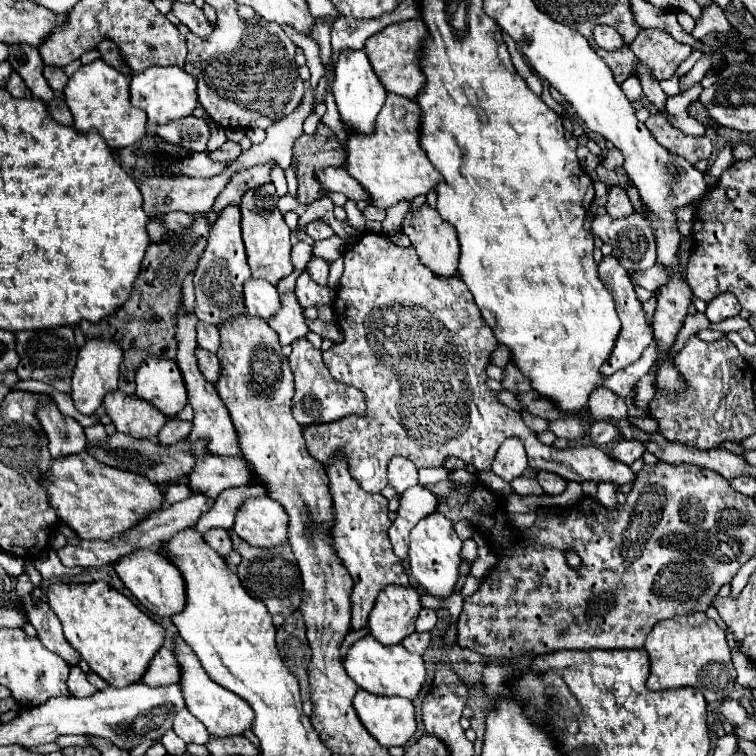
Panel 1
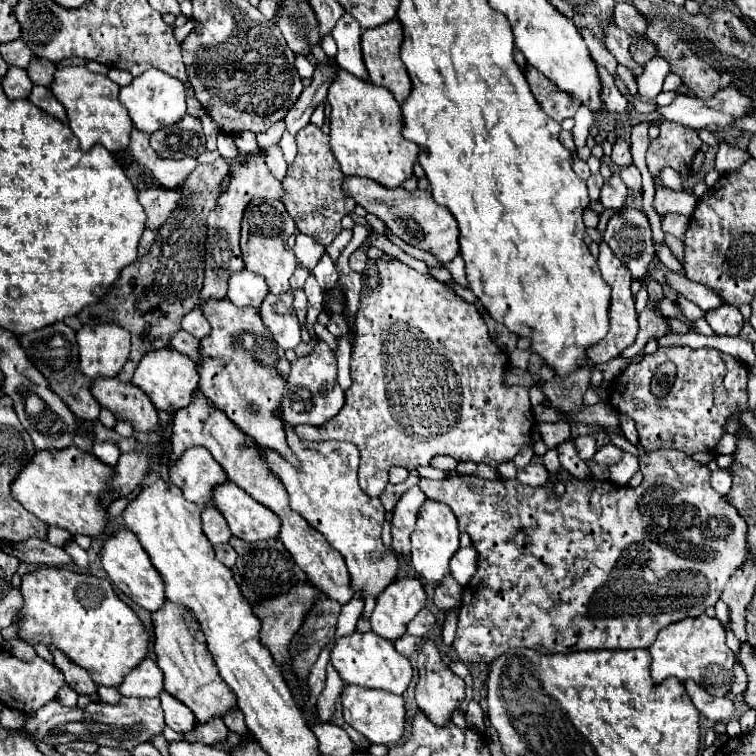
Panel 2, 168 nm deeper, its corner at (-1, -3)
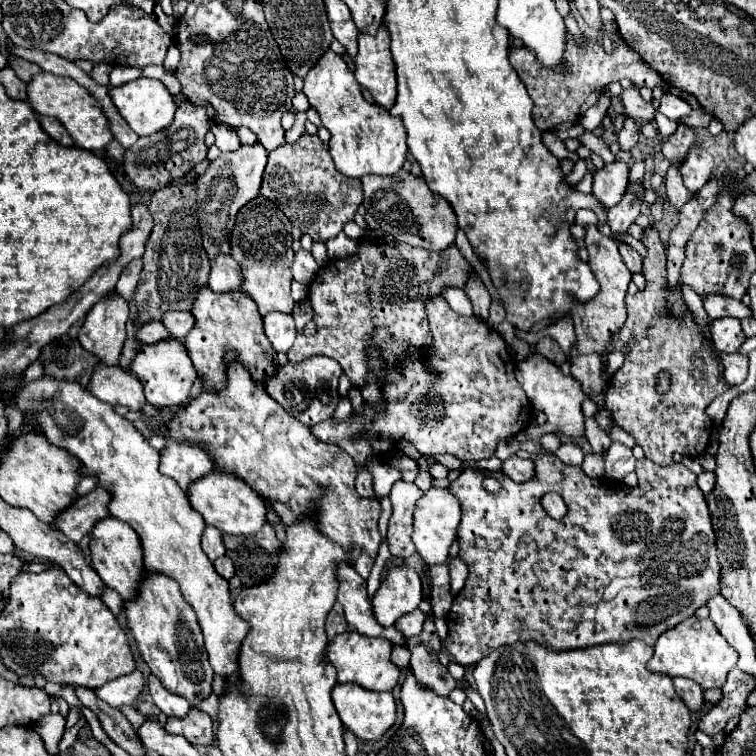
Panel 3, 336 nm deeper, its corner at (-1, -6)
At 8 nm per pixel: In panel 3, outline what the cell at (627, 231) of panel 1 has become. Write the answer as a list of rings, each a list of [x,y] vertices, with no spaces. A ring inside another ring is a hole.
[[[642,182],[628,184],[622,200],[608,210],[608,224],[610,224],[612,232],[626,232],[628,226],[638,218],[640,206],[644,200],[644,190],[646,188]]]

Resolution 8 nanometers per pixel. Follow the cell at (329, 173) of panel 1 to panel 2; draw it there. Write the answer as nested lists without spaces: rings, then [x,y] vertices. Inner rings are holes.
[[[344,177],[342,189],[368,213],[380,217],[388,225],[388,229],[398,235],[404,243],[432,253],[438,263],[450,263],[460,253],[456,219],[452,219],[452,213],[446,207],[438,207],[438,203],[428,191],[406,193],[402,187],[398,191],[384,191],[384,187],[380,187],[378,183],[360,177]]]

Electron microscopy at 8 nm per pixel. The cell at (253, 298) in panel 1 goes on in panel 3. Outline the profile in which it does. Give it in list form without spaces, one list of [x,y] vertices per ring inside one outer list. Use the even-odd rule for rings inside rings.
[[[218,254],[210,264],[208,286],[216,292],[240,288],[240,266],[236,266],[236,262],[228,254]]]

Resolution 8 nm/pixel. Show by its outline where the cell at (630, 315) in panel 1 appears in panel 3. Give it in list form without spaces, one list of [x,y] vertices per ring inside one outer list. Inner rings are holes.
[[[594,224],[586,226],[584,242],[586,242],[586,250],[588,250],[588,266],[594,272],[596,280],[600,282],[600,292],[588,302],[576,302],[570,308],[570,316],[572,316],[574,328],[576,328],[578,348],[582,352],[606,352],[608,338],[616,330],[620,330],[620,326],[624,324],[624,318],[626,318],[624,296],[628,292],[628,284],[630,284],[632,274],[626,268],[626,264],[622,262],[622,256],[618,252],[618,244],[612,238],[602,236],[598,226],[594,226]]]

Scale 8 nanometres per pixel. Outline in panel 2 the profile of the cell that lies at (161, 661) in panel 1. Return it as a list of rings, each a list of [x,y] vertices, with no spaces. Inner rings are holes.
[[[146,657],[132,673],[126,675],[118,691],[128,697],[158,697],[164,691],[162,669],[154,659]]]

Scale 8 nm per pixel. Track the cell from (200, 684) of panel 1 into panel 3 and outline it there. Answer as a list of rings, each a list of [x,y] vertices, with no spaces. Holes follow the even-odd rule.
[[[146,572],[138,586],[136,598],[124,602],[124,610],[136,646],[148,668],[160,678],[162,686],[184,696],[190,706],[196,706],[208,698],[212,692],[214,672],[208,662],[196,614],[180,594],[180,586],[164,574]]]

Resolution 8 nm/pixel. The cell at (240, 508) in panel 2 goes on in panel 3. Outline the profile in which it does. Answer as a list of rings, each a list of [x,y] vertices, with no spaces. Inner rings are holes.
[[[216,470],[192,482],[186,490],[186,496],[190,506],[198,514],[202,514],[206,524],[218,528],[224,534],[256,534],[256,530],[260,530],[260,526],[266,522],[264,500],[240,480],[230,478],[226,474],[216,474]]]

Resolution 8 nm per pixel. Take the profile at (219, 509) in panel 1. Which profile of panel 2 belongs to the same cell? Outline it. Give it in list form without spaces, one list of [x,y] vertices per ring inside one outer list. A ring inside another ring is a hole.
[[[212,503],[202,511],[202,523],[204,523],[204,533],[212,545],[228,543],[228,539],[232,537],[224,515]]]

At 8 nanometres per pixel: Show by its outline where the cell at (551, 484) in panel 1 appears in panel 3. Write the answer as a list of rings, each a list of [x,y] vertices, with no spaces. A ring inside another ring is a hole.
[[[510,456],[502,462],[500,470],[514,482],[528,482],[528,478],[532,478],[532,472],[534,472],[534,462],[522,460],[518,456]]]

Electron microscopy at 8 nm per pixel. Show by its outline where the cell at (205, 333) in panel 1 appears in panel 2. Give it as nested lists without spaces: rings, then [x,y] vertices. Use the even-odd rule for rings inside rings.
[[[196,307],[182,319],[182,329],[188,331],[190,335],[194,335],[196,339],[204,339],[210,333],[210,323],[206,321],[204,313]]]

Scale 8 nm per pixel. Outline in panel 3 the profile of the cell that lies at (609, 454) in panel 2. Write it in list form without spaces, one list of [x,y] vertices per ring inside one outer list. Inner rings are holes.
[[[588,454],[582,462],[582,470],[590,478],[604,476],[604,454]]]

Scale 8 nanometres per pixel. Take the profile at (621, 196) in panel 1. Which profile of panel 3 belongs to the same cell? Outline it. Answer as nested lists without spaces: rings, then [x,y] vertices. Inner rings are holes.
[[[612,162],[604,164],[594,172],[594,196],[606,206],[612,208],[620,202],[620,198],[626,192],[628,184],[628,164],[626,162]]]

